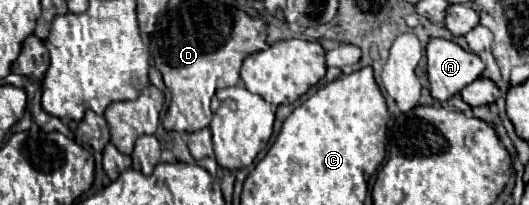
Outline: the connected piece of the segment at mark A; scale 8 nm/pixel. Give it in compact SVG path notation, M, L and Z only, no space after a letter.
M430 39L426 55L430 93L438 101L460 93L468 83L478 79L486 67L476 53L464 51L460 45L446 39Z

